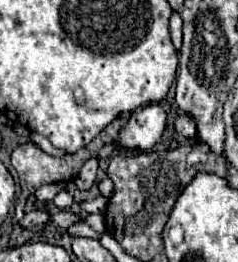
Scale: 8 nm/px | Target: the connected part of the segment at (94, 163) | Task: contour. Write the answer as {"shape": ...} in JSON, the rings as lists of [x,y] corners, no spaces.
{"shape":[[[91,158],[82,165],[80,169],[80,175],[76,179],[76,187],[78,189],[90,189],[94,179],[96,179],[96,171],[99,169],[99,159]]]}

